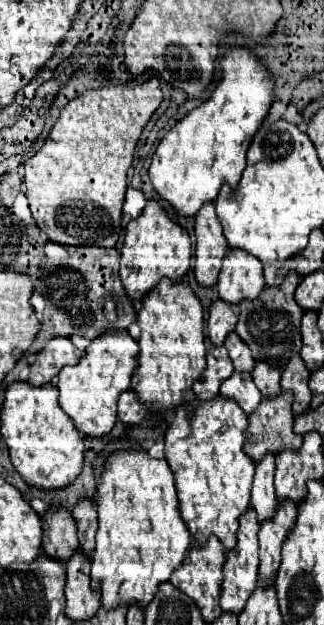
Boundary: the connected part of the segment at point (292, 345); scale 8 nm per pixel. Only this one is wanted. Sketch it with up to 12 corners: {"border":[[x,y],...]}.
{"border":[[298,274],[238,304],[236,334],[278,370],[300,352]]}

